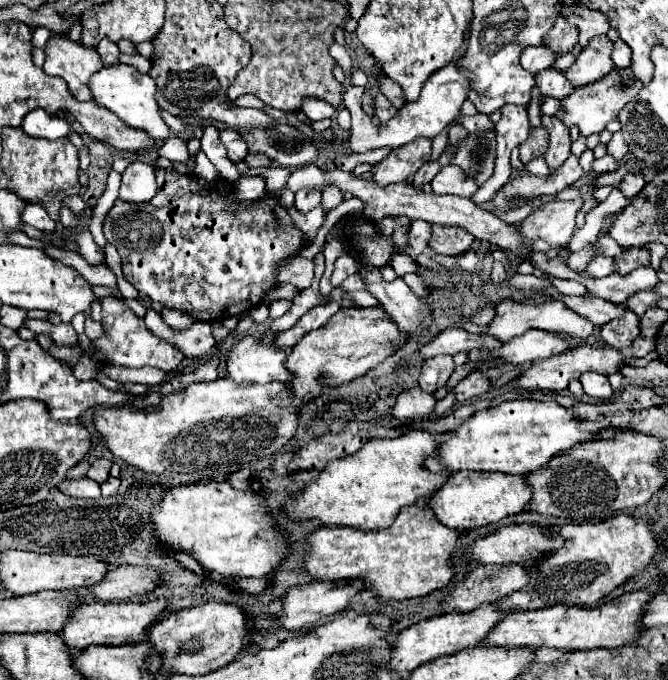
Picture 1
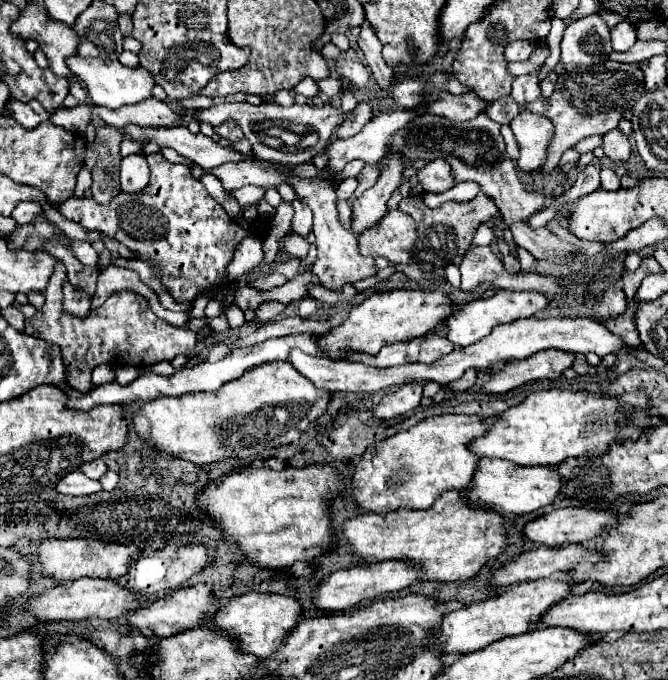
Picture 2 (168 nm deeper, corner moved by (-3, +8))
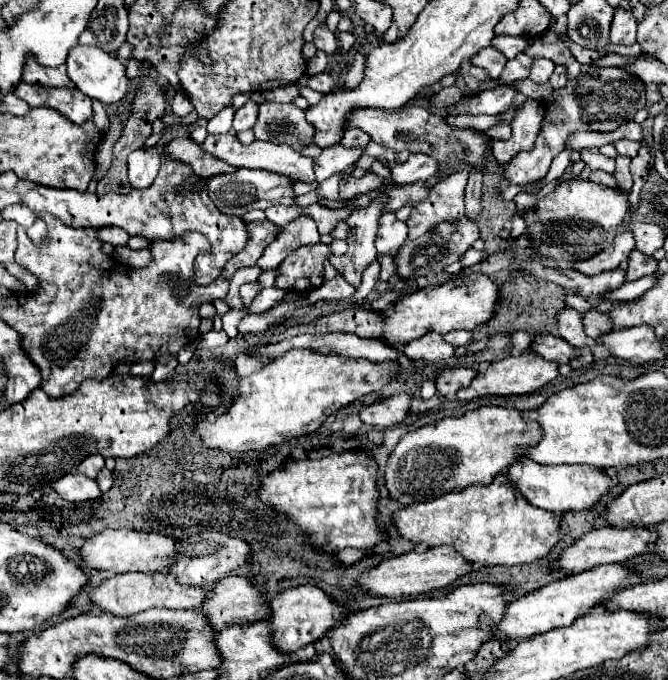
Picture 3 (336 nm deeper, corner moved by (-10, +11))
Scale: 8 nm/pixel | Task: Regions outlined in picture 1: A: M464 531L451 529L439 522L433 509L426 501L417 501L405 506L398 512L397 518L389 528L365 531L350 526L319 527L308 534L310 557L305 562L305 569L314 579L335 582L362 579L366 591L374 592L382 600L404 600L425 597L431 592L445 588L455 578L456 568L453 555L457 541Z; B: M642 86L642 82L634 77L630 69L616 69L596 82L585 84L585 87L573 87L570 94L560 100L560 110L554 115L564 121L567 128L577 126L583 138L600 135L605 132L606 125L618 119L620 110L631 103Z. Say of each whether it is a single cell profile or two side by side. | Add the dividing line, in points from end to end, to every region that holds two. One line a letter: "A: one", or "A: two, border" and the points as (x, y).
A: one
B: one

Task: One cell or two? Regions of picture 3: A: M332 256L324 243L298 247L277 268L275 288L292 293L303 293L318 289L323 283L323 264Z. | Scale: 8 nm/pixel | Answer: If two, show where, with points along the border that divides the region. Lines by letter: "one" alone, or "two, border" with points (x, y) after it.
A: one

